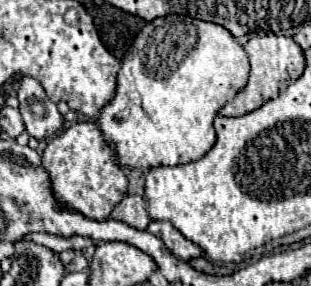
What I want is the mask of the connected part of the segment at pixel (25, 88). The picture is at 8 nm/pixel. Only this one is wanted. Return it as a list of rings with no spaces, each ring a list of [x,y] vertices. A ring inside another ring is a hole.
[[[25,76],[21,80],[17,98],[19,98],[19,112],[23,116],[29,136],[45,140],[61,130],[63,116],[59,114],[57,106],[47,98],[43,86],[35,78]]]

